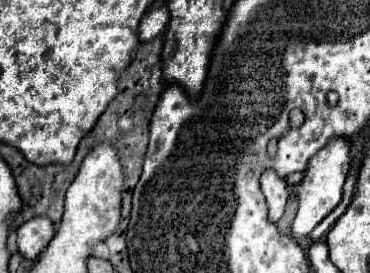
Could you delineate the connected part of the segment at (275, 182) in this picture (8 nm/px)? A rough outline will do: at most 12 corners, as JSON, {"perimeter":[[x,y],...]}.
{"perimeter":[[273,169],[263,171],[261,191],[269,221],[277,223],[289,199],[287,183]]}

